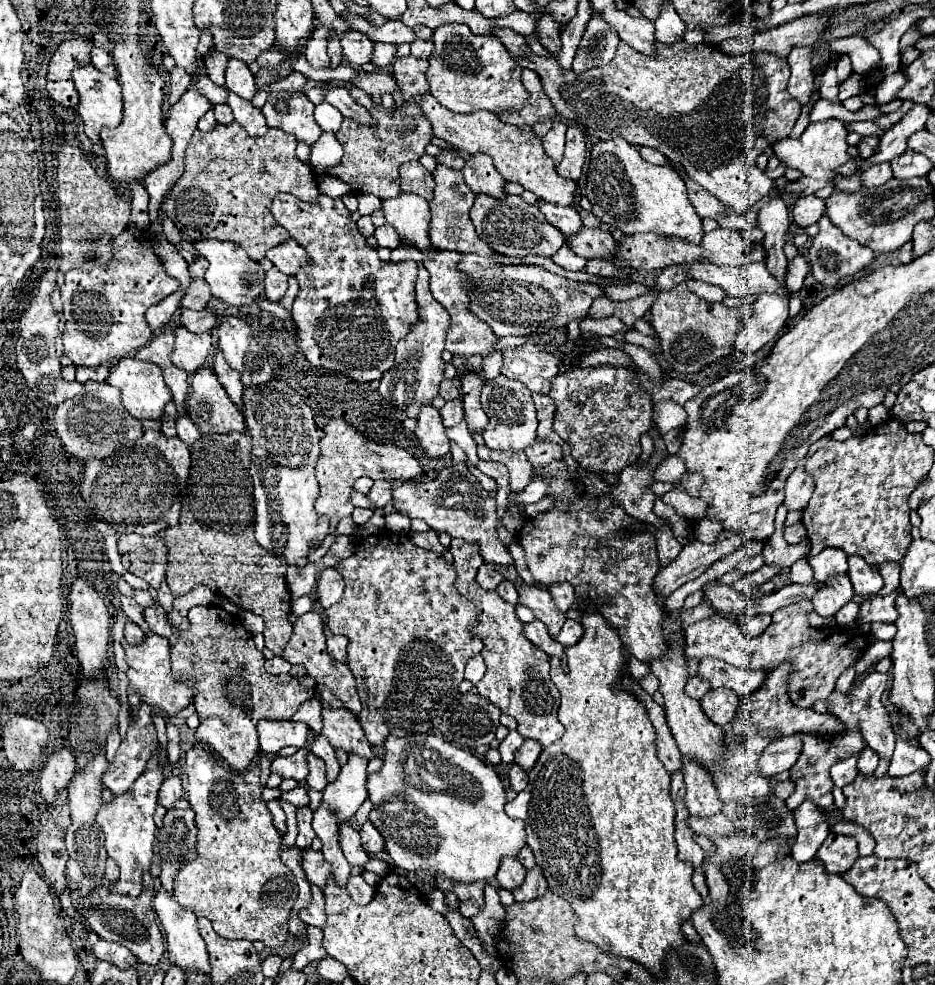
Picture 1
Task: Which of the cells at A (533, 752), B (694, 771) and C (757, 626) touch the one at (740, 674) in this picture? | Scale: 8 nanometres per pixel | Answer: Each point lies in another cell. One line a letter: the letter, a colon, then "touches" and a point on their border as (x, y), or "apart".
A: apart
B: apart
C: apart

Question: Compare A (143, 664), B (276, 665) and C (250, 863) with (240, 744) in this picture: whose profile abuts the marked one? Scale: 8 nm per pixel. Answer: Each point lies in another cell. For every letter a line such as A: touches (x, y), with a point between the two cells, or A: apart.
A: touches (176, 677)
B: touches (266, 669)
C: touches (220, 757)

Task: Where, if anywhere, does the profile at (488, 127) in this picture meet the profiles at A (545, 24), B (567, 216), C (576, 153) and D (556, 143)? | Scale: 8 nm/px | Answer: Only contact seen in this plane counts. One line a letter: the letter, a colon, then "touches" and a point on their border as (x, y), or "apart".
A: apart
B: touches (553, 202)
C: touches (563, 176)
D: touches (547, 152)

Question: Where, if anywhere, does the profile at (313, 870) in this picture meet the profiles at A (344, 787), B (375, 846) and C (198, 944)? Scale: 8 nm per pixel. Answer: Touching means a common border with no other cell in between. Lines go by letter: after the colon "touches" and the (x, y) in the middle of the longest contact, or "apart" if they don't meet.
A: touches (327, 861)
B: apart
C: apart

